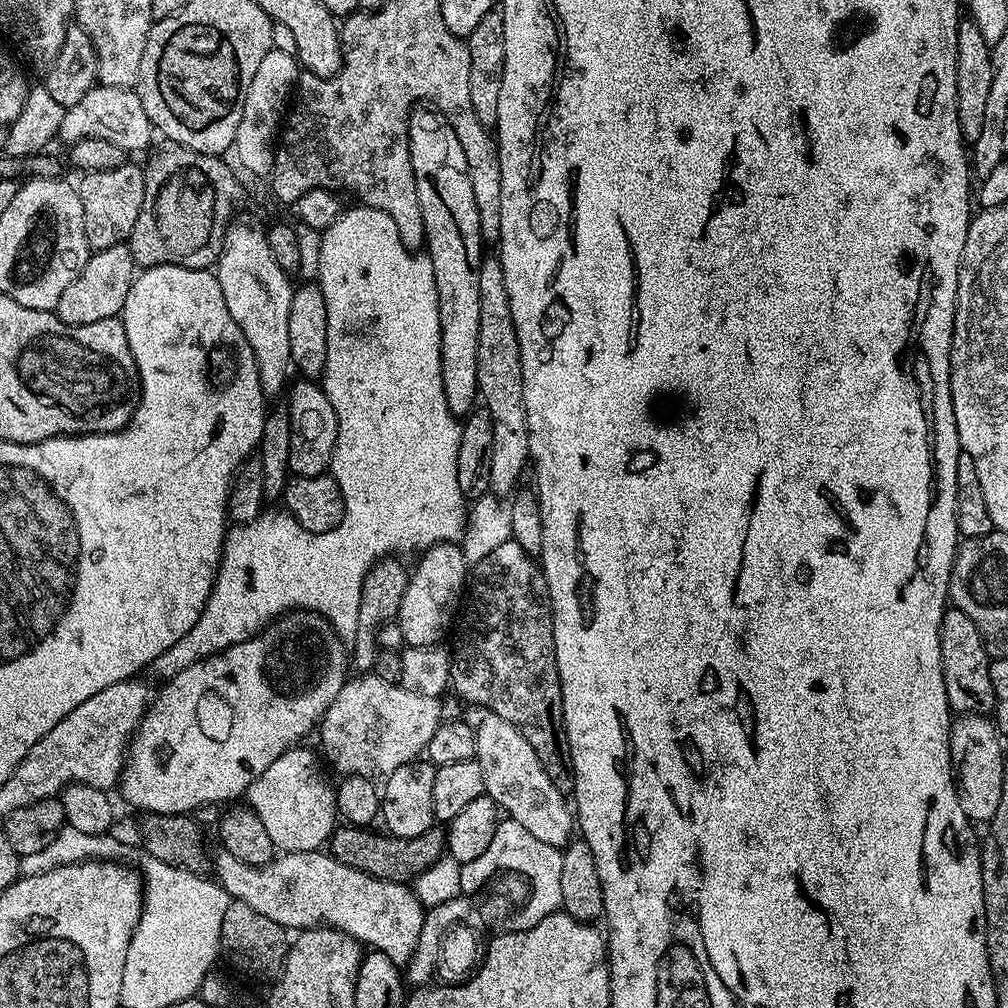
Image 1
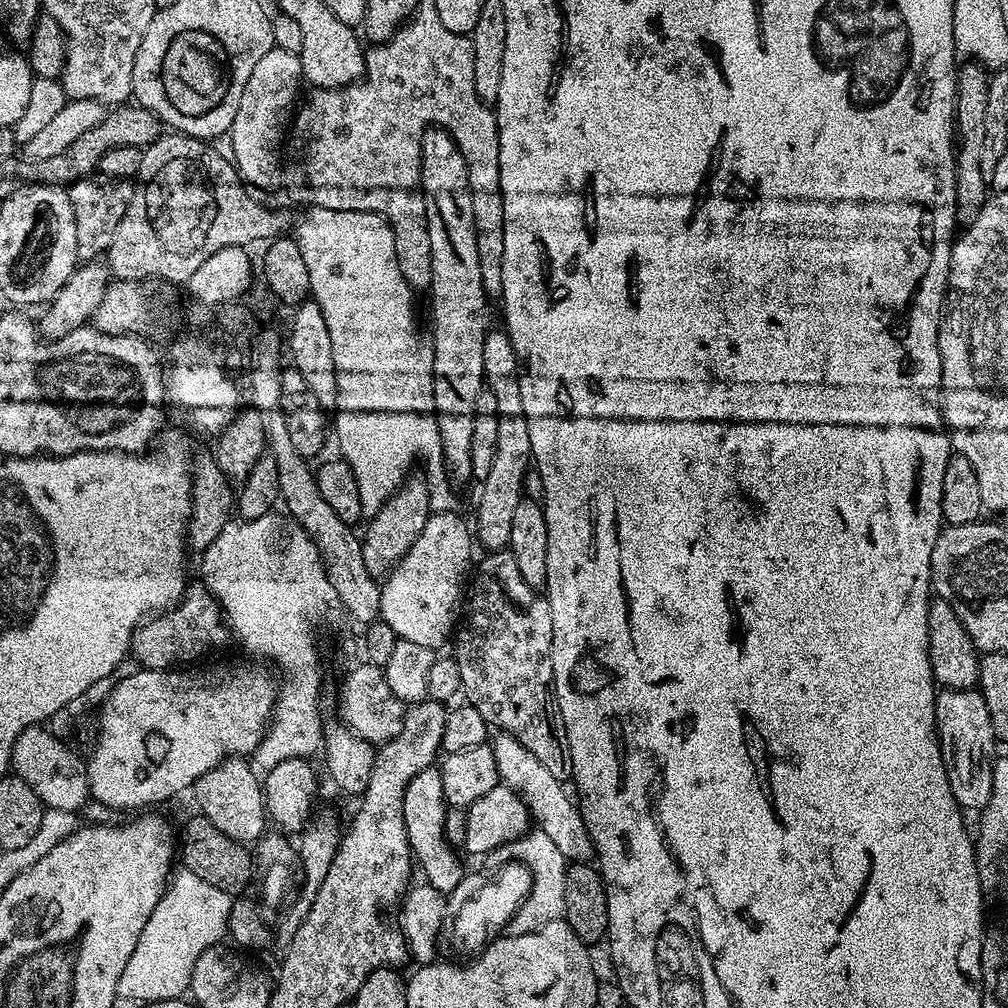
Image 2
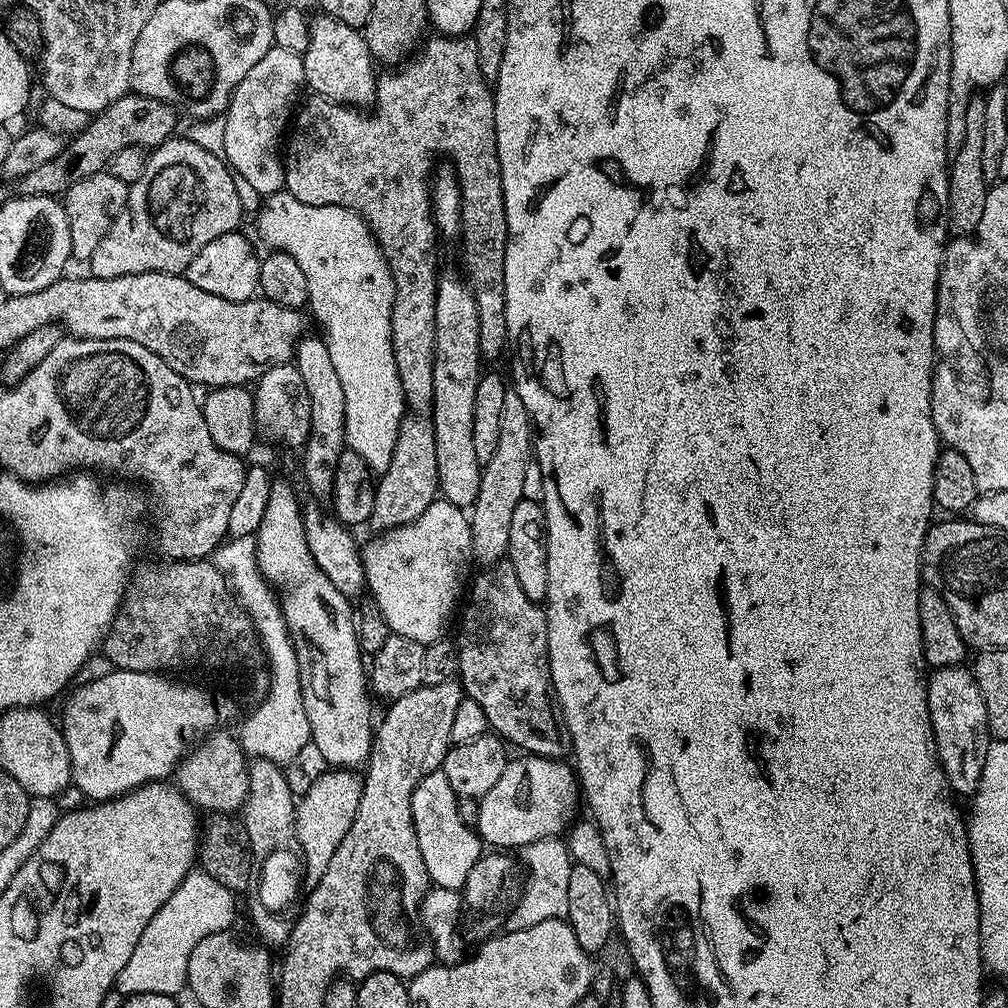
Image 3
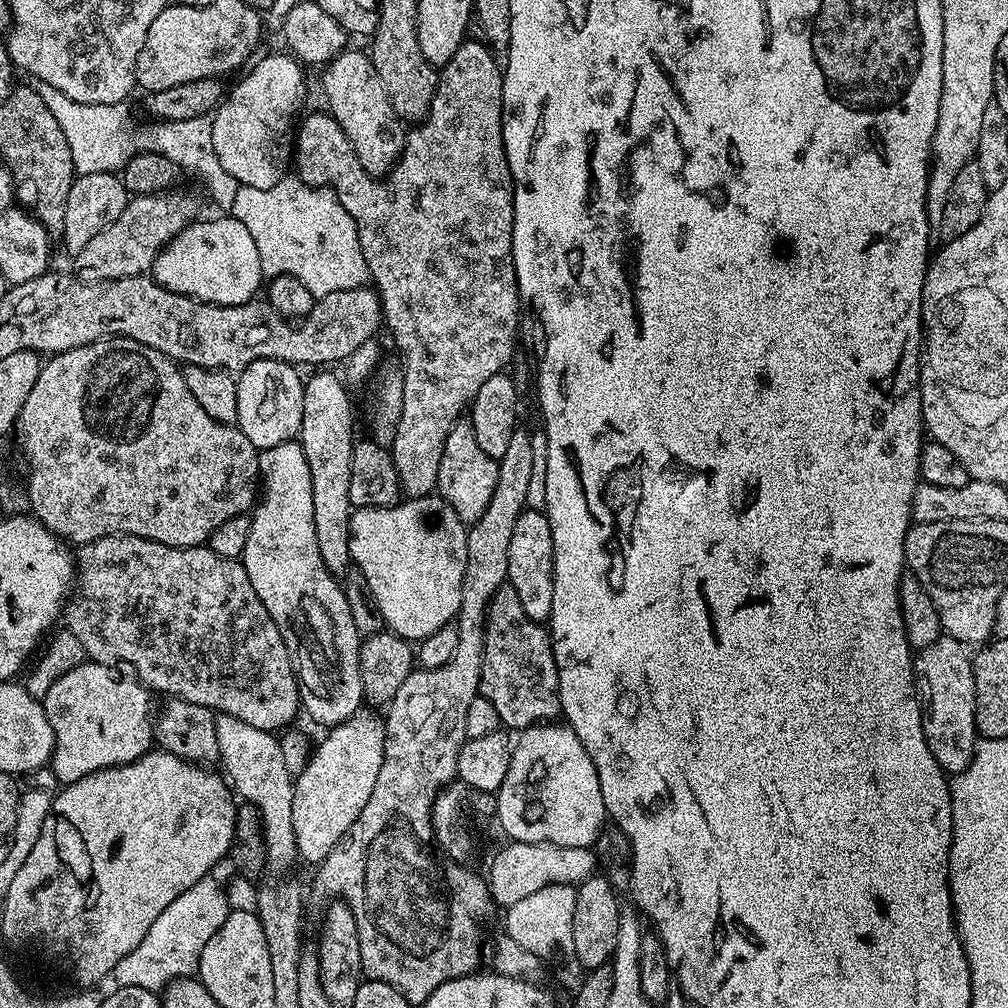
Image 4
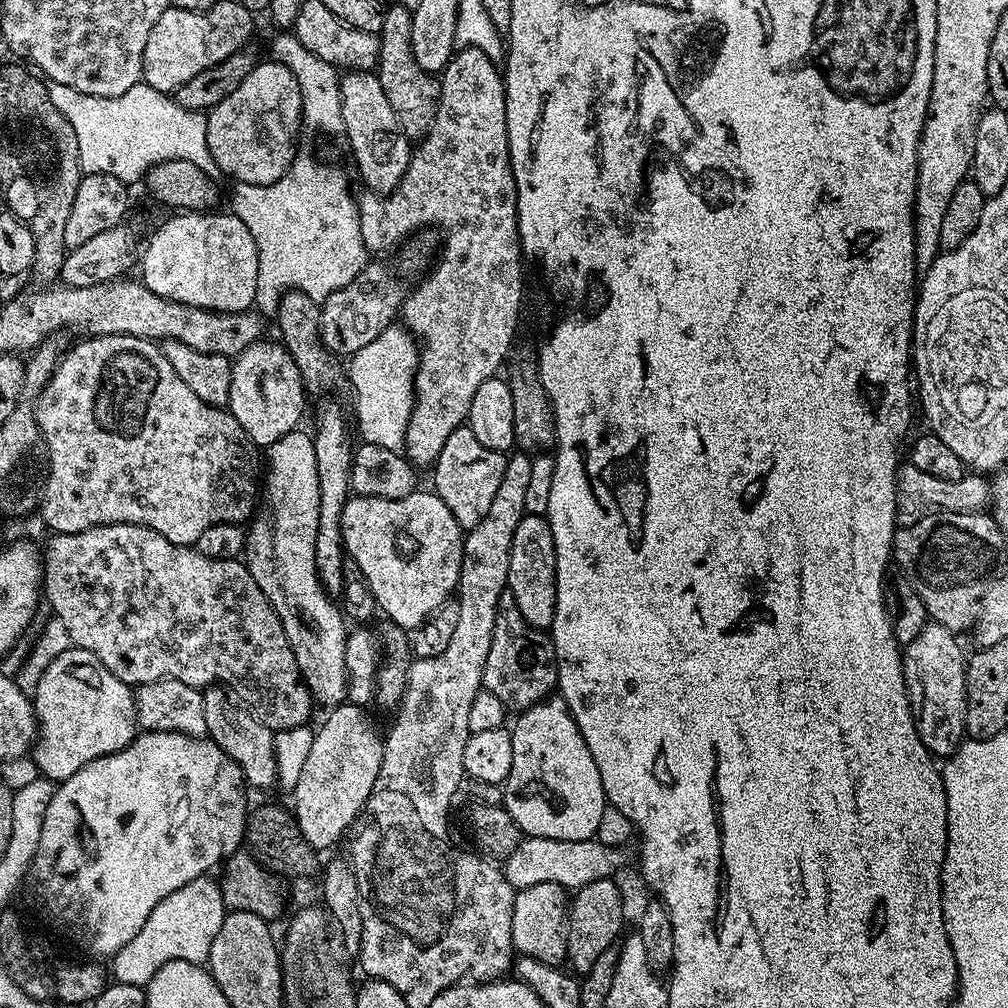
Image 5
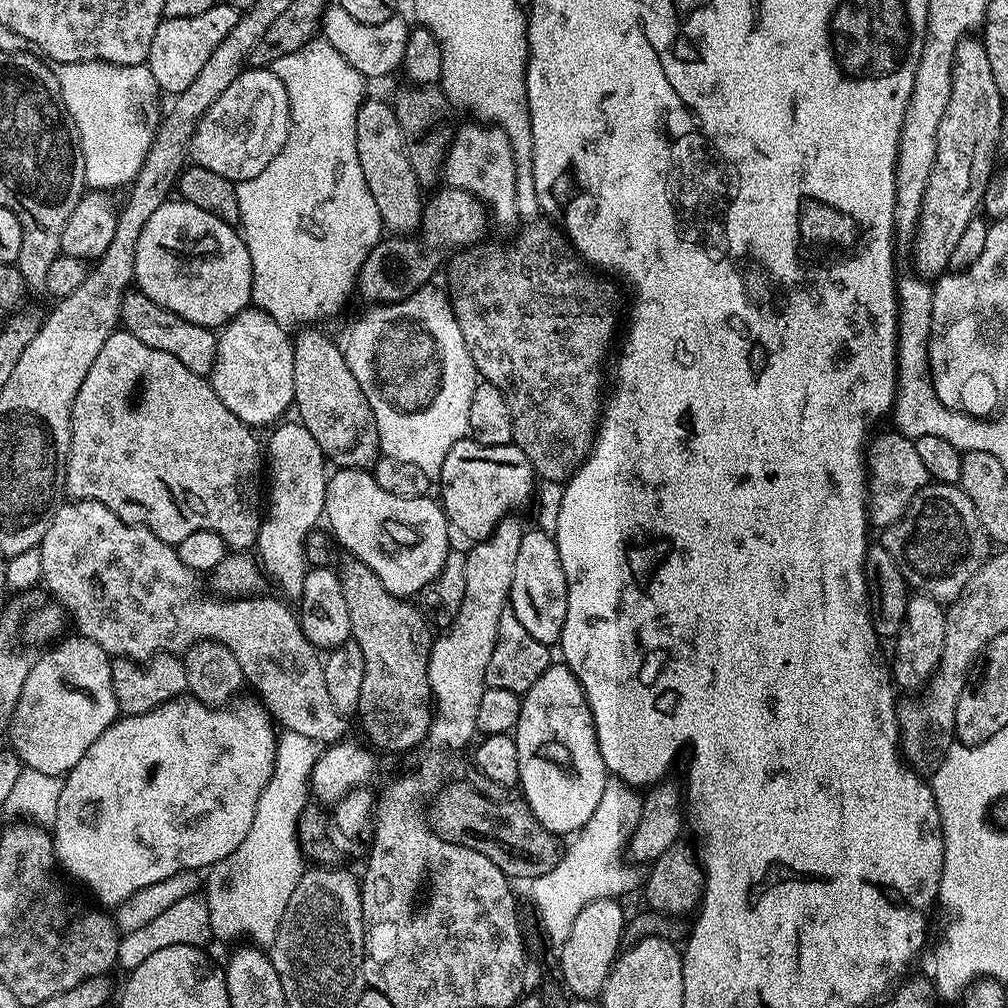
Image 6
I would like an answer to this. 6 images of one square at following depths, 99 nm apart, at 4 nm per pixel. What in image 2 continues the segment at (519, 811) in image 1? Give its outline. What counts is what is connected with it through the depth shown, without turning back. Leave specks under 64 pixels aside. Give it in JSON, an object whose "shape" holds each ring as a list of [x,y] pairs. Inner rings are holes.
{"shape":[[[495,733],[491,739],[492,753],[500,779],[508,788],[514,789],[529,810],[535,827],[554,841],[554,846],[562,850],[565,861],[588,862],[593,859],[594,849],[588,827],[580,817],[577,805],[566,794],[565,785],[554,778],[550,770],[535,758],[534,754],[508,733]]]}

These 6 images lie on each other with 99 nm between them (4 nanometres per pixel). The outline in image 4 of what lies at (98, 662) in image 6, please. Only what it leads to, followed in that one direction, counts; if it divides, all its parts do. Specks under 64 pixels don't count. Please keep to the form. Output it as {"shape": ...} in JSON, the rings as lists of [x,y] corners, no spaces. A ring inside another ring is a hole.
{"shape":[[[83,662],[62,672],[53,681],[49,692],[43,698],[46,718],[53,727],[56,749],[50,763],[50,771],[67,786],[93,776],[108,768],[121,768],[124,764],[133,764],[147,755],[154,744],[154,716],[152,704],[148,701],[149,689],[139,679],[131,675],[123,676],[121,669],[107,664]]]}

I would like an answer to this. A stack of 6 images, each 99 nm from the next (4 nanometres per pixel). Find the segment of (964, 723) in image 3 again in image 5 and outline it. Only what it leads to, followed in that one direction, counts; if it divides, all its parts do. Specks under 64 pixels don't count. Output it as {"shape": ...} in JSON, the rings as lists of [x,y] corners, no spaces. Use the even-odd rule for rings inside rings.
{"shape":[[[929,622],[902,648],[904,685],[912,717],[916,720],[916,733],[936,758],[951,756],[966,736],[966,652],[960,649],[956,640],[959,640],[957,633],[941,624]]]}

